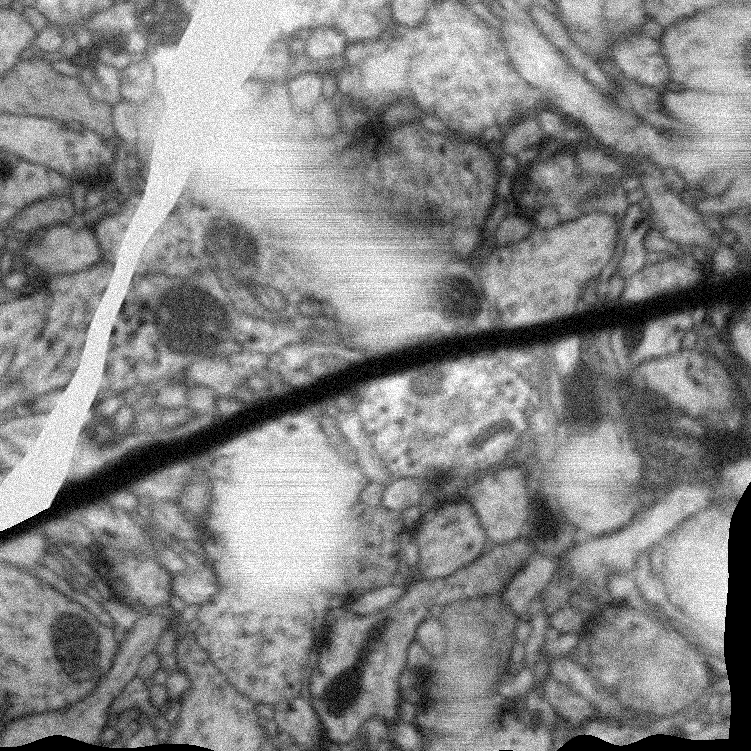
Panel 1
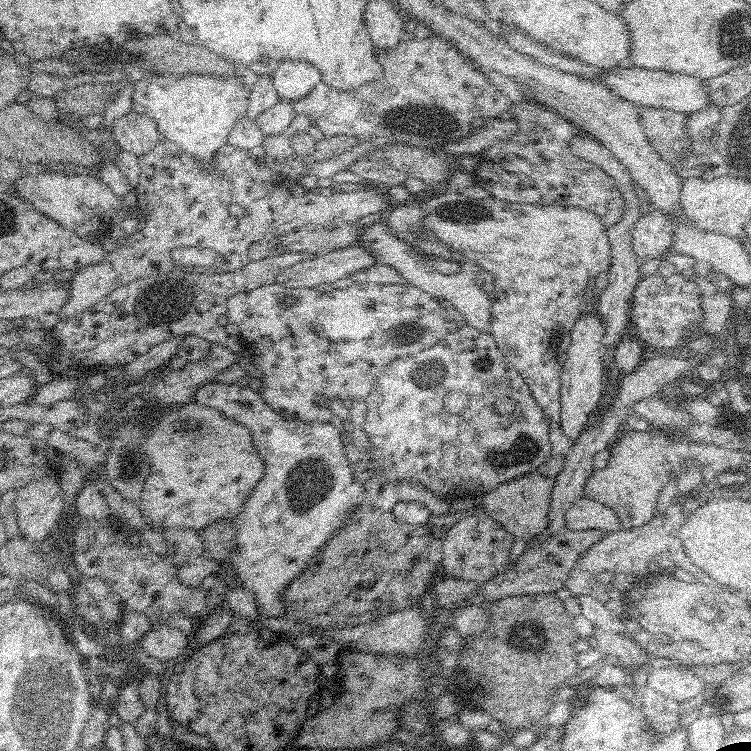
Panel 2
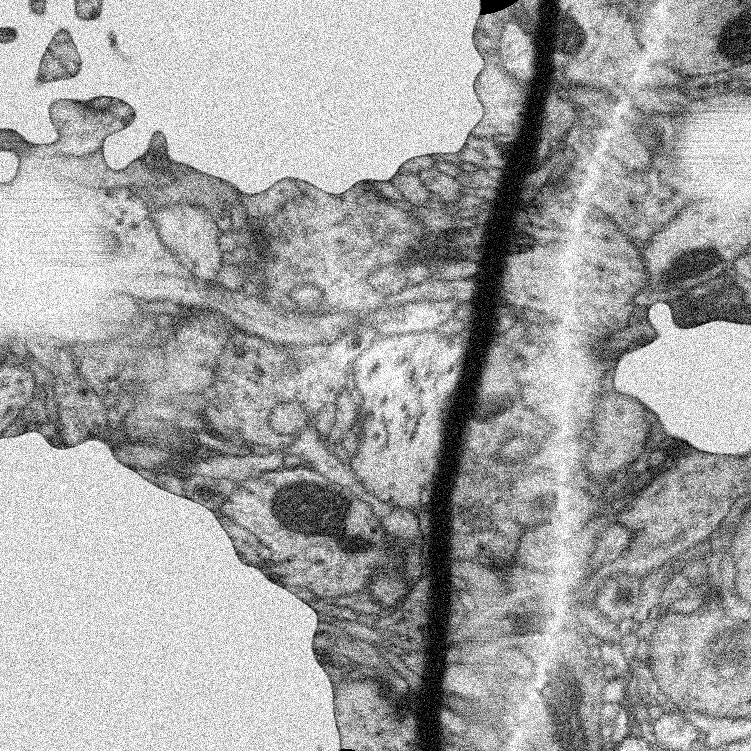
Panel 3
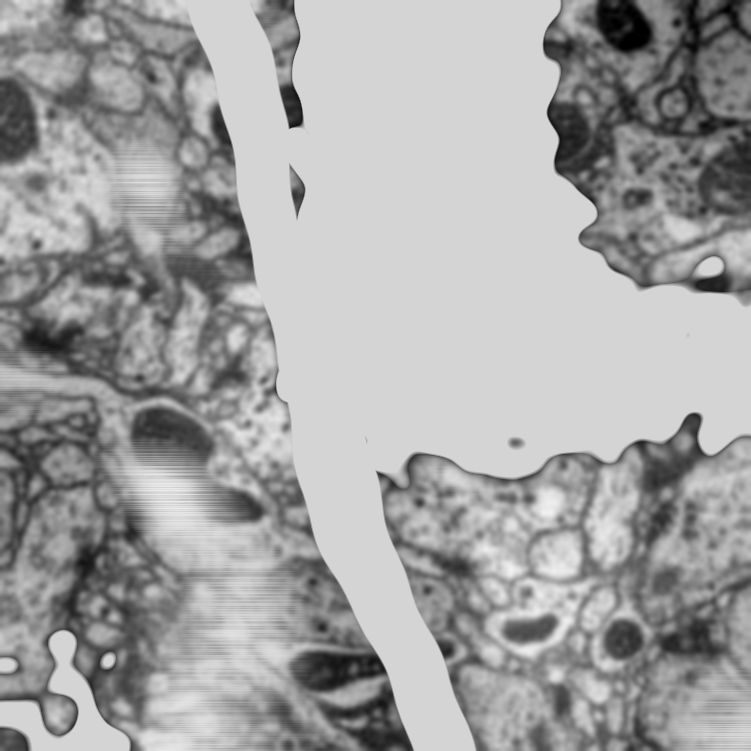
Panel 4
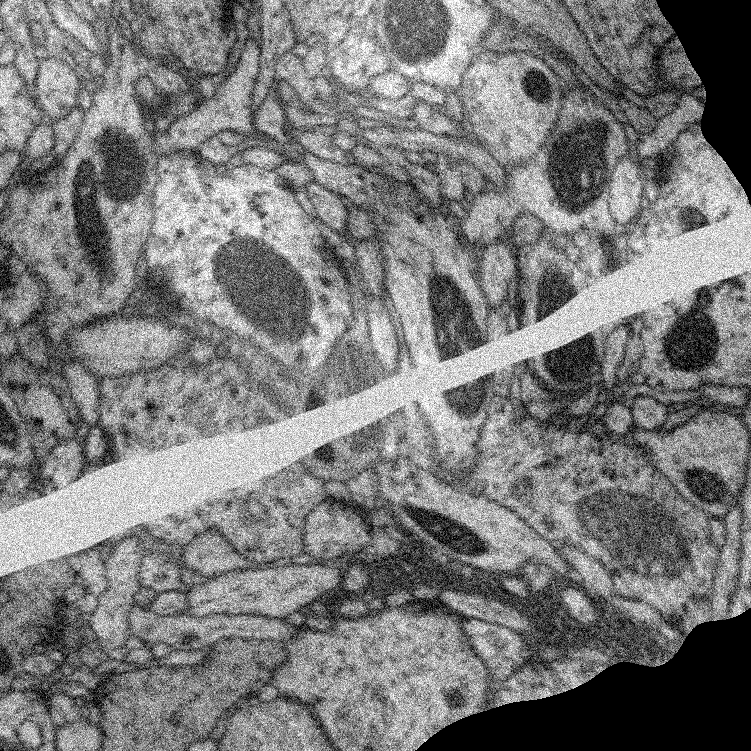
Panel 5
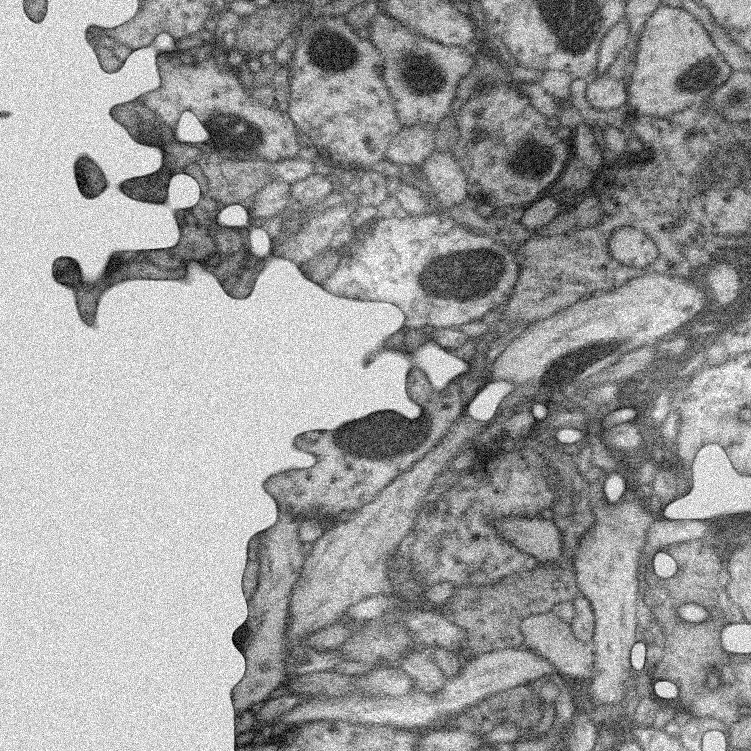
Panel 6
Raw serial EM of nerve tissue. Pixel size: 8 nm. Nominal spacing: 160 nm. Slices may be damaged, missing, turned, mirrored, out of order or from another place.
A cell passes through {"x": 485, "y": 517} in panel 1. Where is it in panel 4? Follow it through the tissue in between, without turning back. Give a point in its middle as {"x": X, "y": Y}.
{"x": 558, "y": 556}

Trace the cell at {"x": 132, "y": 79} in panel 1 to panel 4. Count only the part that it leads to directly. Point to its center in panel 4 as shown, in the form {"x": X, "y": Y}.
{"x": 193, "y": 153}

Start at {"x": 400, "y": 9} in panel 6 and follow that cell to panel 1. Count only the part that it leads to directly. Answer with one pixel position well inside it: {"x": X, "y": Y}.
{"x": 411, "y": 1}

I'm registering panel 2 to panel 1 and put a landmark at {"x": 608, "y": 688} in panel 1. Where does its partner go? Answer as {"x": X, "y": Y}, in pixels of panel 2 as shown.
{"x": 666, "y": 644}

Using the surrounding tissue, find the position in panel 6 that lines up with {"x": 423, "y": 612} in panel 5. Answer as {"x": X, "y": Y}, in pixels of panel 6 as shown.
{"x": 710, "y": 399}

